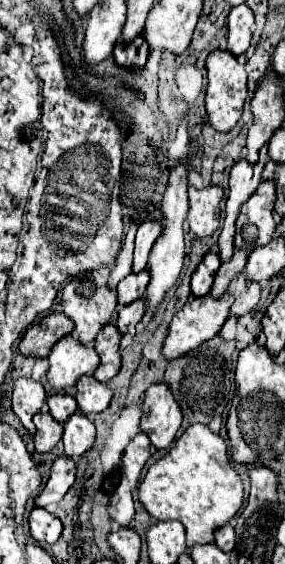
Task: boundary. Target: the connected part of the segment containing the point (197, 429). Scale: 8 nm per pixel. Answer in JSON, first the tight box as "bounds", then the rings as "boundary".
{"bounds":[139,423,243,547],"boundary":[[[195,423],[175,441],[175,445],[169,449],[165,457],[161,457],[157,463],[149,467],[143,483],[139,485],[139,501],[157,521],[179,519],[187,529],[187,547],[191,547],[193,543],[213,543],[213,531],[219,525],[225,525],[239,511],[243,503],[243,483],[237,471],[233,469],[225,441],[219,435],[211,433],[207,425]]]}

